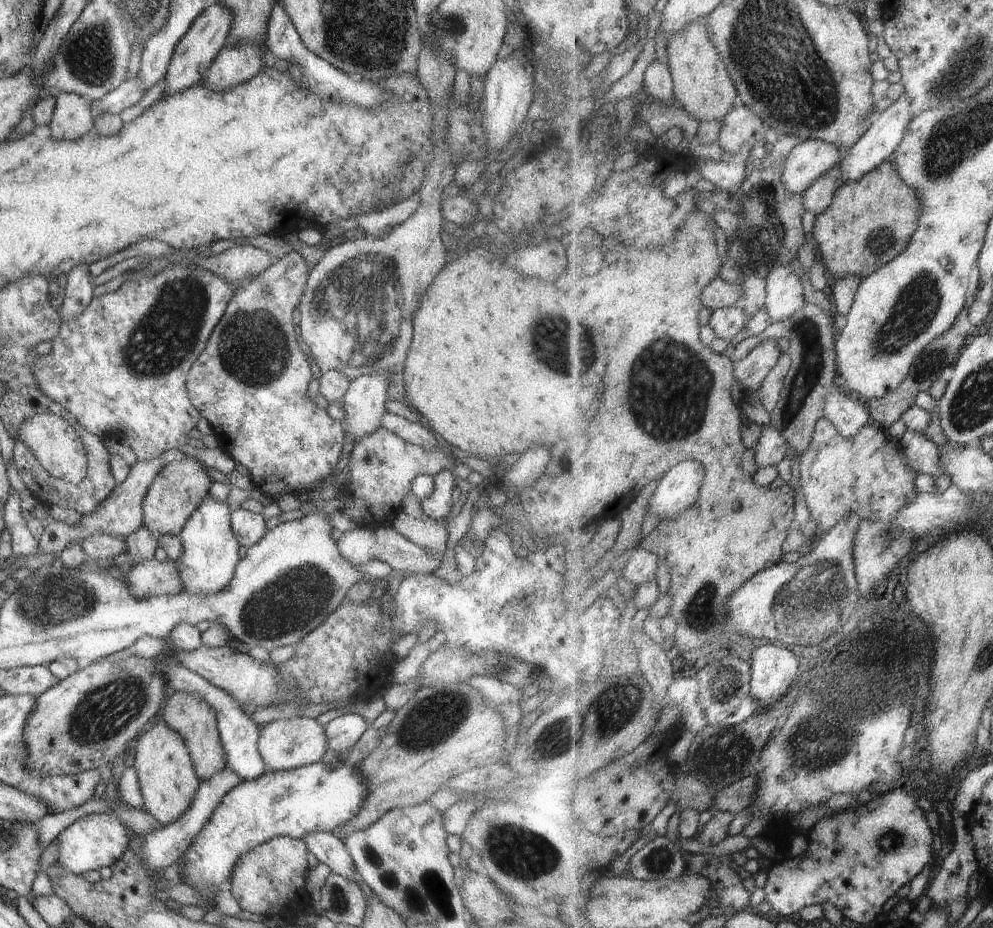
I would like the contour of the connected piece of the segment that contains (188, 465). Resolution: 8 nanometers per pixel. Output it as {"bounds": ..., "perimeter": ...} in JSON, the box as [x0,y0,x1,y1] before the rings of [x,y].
{"bounds":[141,456,212,539],"perimeter":[[[185,456],[182,460],[164,464],[141,498],[142,524],[155,539],[159,535],[177,535],[195,507],[207,496],[212,483],[205,469],[194,458]]]}

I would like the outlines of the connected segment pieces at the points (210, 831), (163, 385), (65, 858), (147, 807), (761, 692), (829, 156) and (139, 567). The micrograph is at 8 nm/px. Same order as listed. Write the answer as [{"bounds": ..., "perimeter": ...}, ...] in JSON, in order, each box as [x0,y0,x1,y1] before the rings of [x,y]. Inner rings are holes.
[{"bounds":[181,761,368,910],"perimeter":[[[319,761],[295,769],[272,771],[265,770],[260,776],[249,781],[242,781],[231,788],[222,799],[222,802],[213,810],[209,821],[204,828],[193,838],[192,844],[181,856],[184,862],[183,882],[197,890],[203,898],[209,900],[206,910],[216,908],[214,896],[221,889],[221,882],[231,878],[232,870],[237,860],[263,841],[272,837],[286,835],[293,839],[302,839],[308,833],[319,831],[333,833],[340,829],[344,822],[353,818],[365,800],[368,788],[362,774],[353,765],[324,764]]]},{"bounds":[33,262,239,461],"perimeter":[[[169,262],[152,278],[129,279],[113,292],[93,297],[81,314],[60,321],[58,333],[50,340],[51,352],[39,355],[34,362],[33,379],[42,395],[68,410],[91,434],[125,441],[137,461],[157,459],[161,452],[183,446],[187,432],[200,418],[187,396],[186,376],[211,329],[223,316],[228,300],[239,288],[211,271],[189,270],[175,262]]]},{"bounds":[55,812,130,875],"perimeter":[[[109,812],[83,816],[63,829],[56,838],[58,854],[55,864],[63,870],[79,875],[88,870],[97,871],[103,867],[113,866],[126,852],[130,842],[128,830],[123,828],[122,822],[116,816],[109,816]]]},{"bounds":[133,721,200,826],"perimeter":[[[162,721],[144,728],[135,739],[133,749],[133,769],[136,771],[144,803],[143,811],[162,826],[173,823],[189,807],[200,784],[184,741]]]},{"bounds":[752,642,799,706],"perimeter":[[[761,642],[752,653],[752,693],[763,706],[772,705],[789,692],[797,680],[799,662],[787,646]],[[785,646],[785,648],[783,648]]]},{"bounds":[782,139,840,194],"perimeter":[[[820,139],[807,140],[790,151],[782,179],[792,193],[803,194],[840,162],[837,146]]]},{"bounds":[124,558,182,599],"perimeter":[[[167,558],[158,561],[142,559],[132,565],[124,565],[127,574],[127,586],[130,593],[140,599],[174,595],[182,590],[182,582],[174,562]]]}]

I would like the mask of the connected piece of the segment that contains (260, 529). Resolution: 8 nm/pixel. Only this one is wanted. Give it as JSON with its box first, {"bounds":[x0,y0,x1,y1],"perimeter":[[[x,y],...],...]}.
{"bounds":[230,508,267,547],"perimeter":[[[241,508],[230,512],[230,527],[237,542],[245,547],[257,542],[267,531],[260,513]]]}

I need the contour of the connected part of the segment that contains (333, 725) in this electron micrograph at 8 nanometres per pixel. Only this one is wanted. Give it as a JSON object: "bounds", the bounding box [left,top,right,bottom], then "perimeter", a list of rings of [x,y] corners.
{"bounds":[324,713,370,756],"perimeter":[[[356,713],[335,717],[324,726],[326,748],[345,756],[367,728],[370,724]]]}

